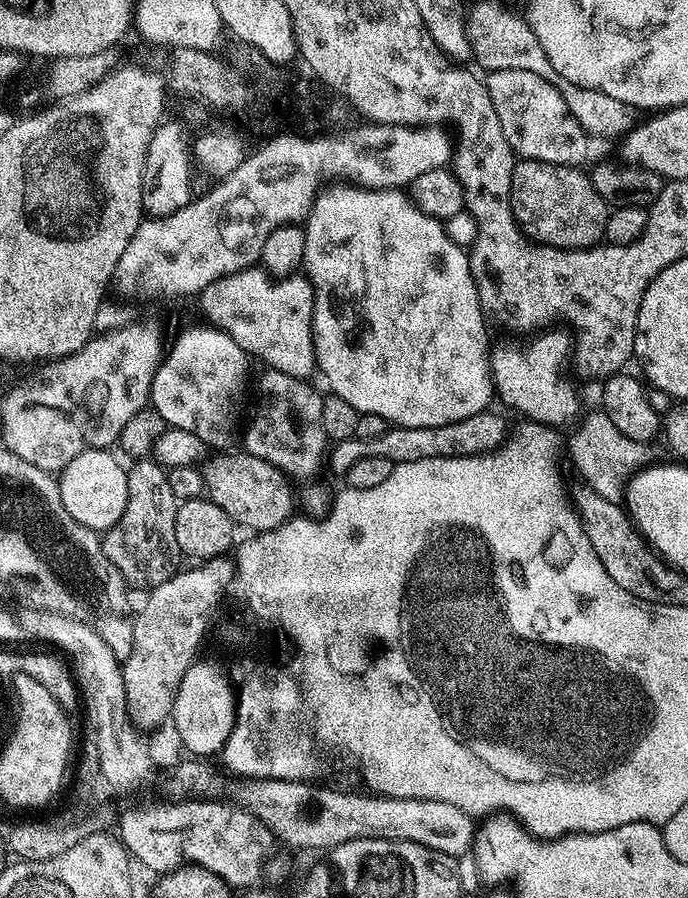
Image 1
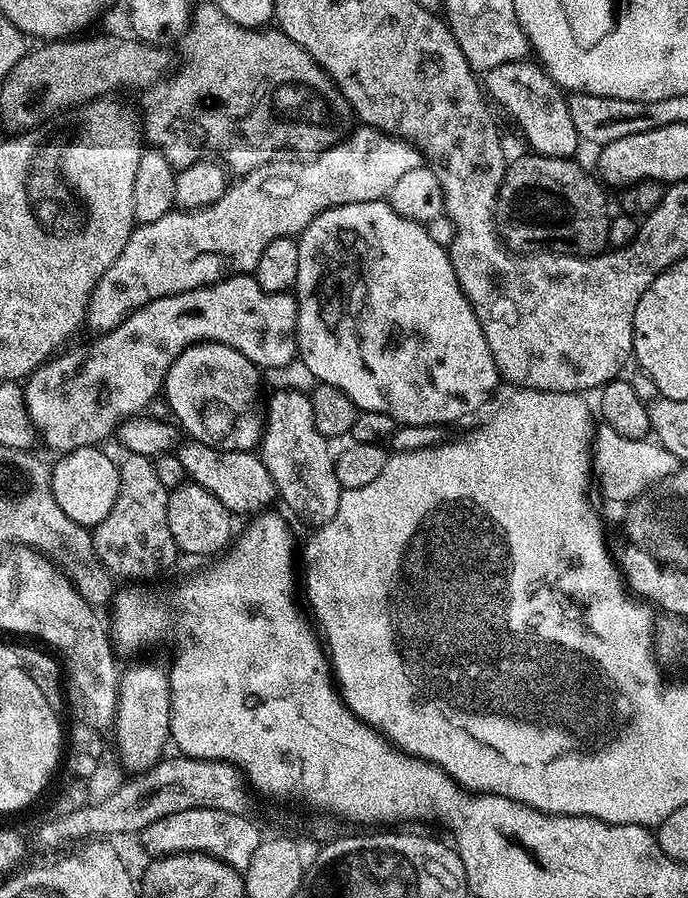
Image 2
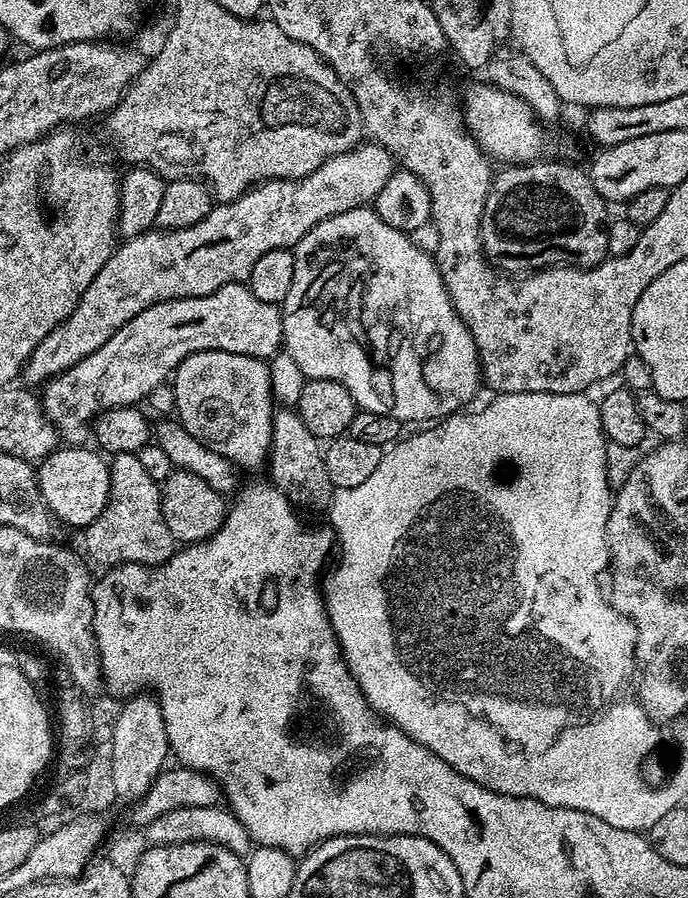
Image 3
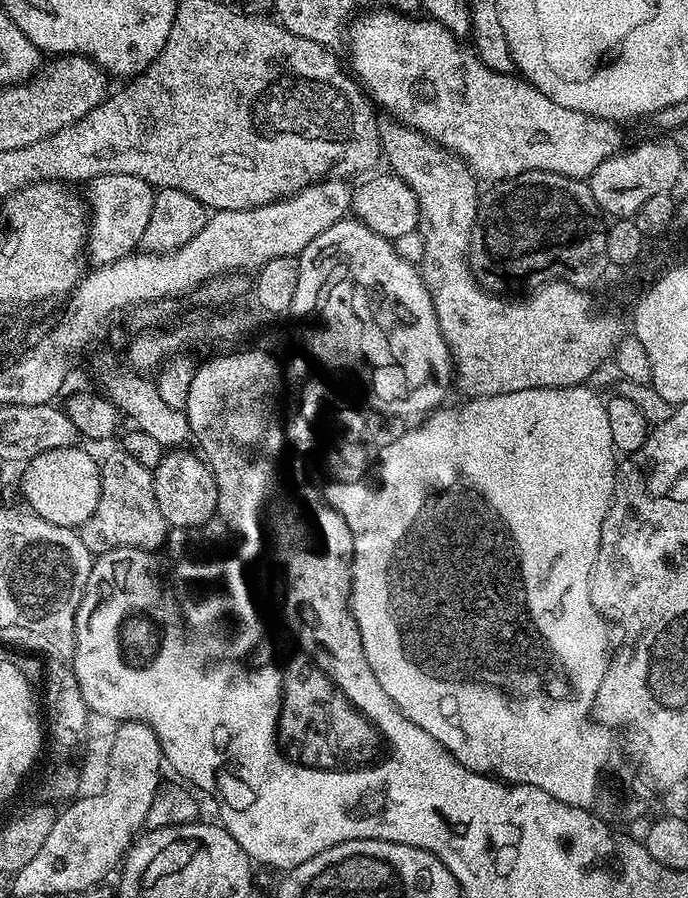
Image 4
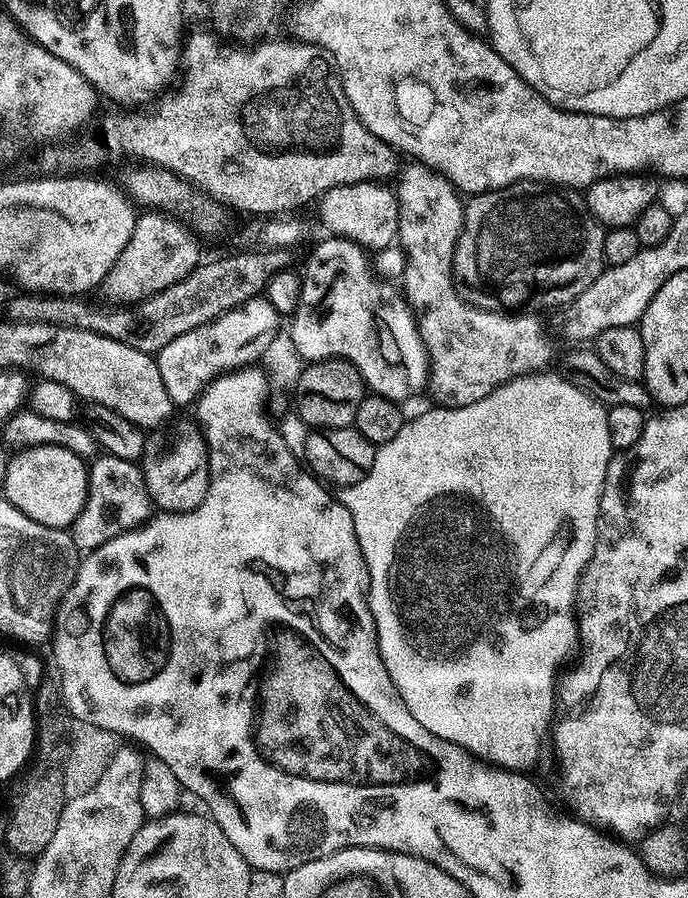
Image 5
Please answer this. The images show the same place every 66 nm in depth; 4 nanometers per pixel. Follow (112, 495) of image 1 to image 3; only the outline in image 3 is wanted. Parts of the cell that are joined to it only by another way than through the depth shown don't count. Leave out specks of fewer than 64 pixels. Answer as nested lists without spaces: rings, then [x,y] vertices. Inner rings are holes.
[[[61,446],[51,452],[46,459],[39,461],[36,481],[40,483],[40,493],[49,513],[57,521],[69,524],[72,528],[83,530],[88,527],[108,501],[110,494],[109,461],[103,460],[88,446]]]

